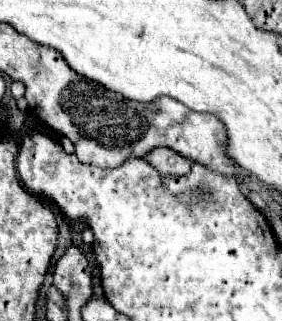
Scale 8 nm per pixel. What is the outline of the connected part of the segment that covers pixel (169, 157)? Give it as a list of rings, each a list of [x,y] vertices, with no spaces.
[[[156,147],[146,155],[146,159],[162,173],[162,175],[186,175],[192,169],[192,161],[170,151],[166,147]]]

